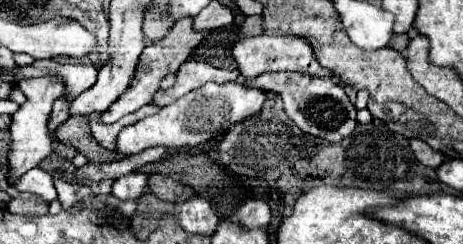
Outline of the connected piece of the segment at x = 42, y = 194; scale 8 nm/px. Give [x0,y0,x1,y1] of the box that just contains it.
[16,167,56,205]

